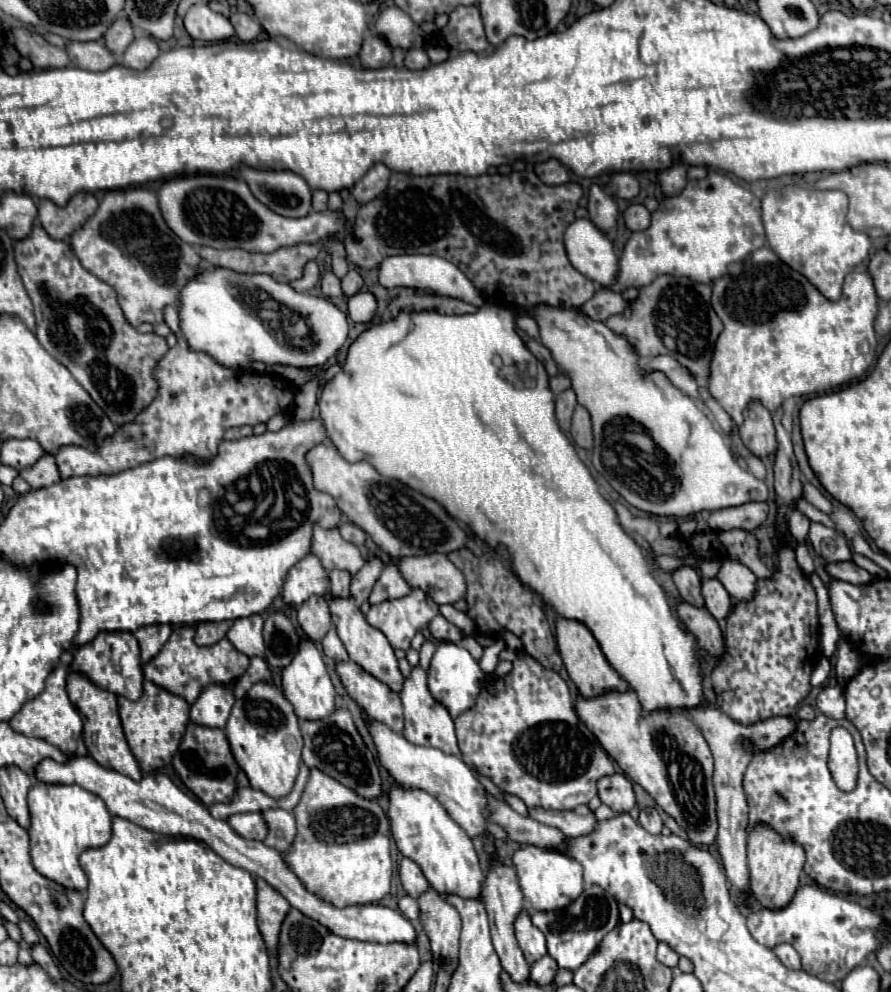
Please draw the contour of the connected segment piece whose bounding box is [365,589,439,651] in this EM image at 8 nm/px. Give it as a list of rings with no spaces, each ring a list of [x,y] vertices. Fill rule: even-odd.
[[[413,589],[407,597],[371,605],[365,615],[369,625],[383,631],[393,649],[407,651],[417,631],[429,625],[439,613],[439,605],[421,589]]]

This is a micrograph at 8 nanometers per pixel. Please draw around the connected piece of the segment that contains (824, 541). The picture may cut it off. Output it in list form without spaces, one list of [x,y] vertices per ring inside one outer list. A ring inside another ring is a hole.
[[[811,523],[809,537],[807,537],[819,557],[823,557],[827,563],[837,561],[851,561],[851,547],[843,539],[843,535],[835,529],[829,529],[821,523]]]

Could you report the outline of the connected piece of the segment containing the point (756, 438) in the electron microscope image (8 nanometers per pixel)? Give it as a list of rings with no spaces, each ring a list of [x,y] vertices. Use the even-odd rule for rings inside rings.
[[[751,401],[747,405],[745,421],[739,427],[739,437],[743,439],[747,449],[757,457],[771,455],[777,449],[771,413],[759,401]]]

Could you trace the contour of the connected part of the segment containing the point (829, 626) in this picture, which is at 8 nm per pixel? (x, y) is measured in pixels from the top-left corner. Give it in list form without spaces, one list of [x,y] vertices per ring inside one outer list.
[[[811,573],[807,579],[811,579],[811,585],[815,587],[817,593],[817,603],[819,603],[819,641],[825,657],[831,657],[837,651],[837,641],[841,637],[839,627],[835,623],[833,611],[831,611],[831,601],[829,601],[829,589],[827,585],[819,579],[817,573]]]

